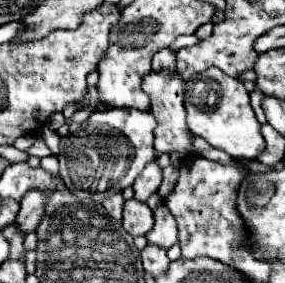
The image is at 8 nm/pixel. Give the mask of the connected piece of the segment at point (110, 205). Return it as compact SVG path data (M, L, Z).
M116 193L116 195L108 197L108 199L104 199L102 205L104 205L104 209L108 211L110 217L114 217L114 219L118 219L118 221L122 219L122 205L124 205L124 199L122 199L120 193Z

